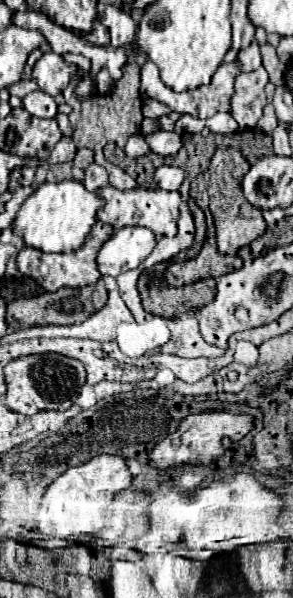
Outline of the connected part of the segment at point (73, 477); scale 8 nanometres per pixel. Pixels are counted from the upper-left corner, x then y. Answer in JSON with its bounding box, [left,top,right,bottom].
[36,455,132,541]

